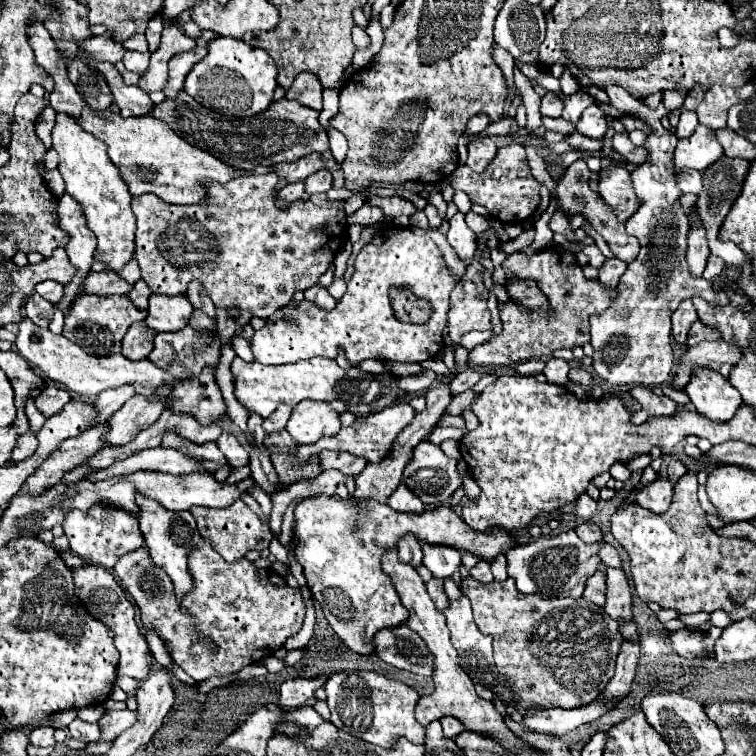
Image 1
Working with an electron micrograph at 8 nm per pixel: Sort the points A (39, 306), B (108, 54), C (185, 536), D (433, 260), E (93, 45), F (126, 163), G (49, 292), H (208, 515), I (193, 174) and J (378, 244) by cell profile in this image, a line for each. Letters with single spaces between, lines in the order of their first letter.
A
B E
C
D J
F I
G
H

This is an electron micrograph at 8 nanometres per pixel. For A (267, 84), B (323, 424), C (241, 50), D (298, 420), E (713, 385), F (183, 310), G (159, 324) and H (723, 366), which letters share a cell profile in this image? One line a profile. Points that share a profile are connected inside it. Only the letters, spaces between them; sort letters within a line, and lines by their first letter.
A C
B D
E
F G
H

